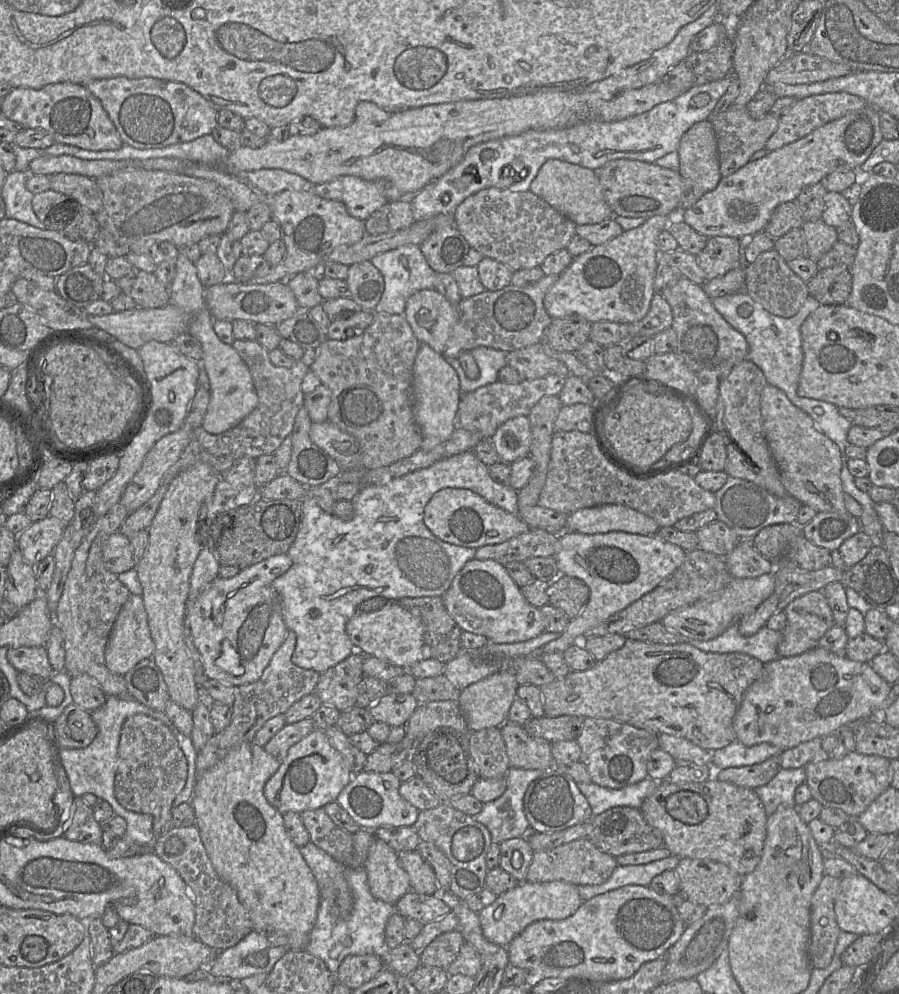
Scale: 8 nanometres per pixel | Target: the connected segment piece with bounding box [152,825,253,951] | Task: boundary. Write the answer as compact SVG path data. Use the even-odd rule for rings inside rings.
M195 825L174 826L154 840L152 851L171 865L187 885L195 904L192 932L194 938L217 951L222 951L236 945L253 930L250 917L236 891L215 871Z

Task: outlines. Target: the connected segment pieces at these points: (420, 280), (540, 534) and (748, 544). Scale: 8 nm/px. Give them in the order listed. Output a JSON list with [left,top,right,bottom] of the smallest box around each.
[[370,244,436,314],[475,529,559,565],[726,540,775,578]]

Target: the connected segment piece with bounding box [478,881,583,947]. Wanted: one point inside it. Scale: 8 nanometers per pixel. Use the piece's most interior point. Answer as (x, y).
(511, 912)

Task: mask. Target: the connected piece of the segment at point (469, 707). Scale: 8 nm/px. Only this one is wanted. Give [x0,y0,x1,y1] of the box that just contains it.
[458,671,518,731]

